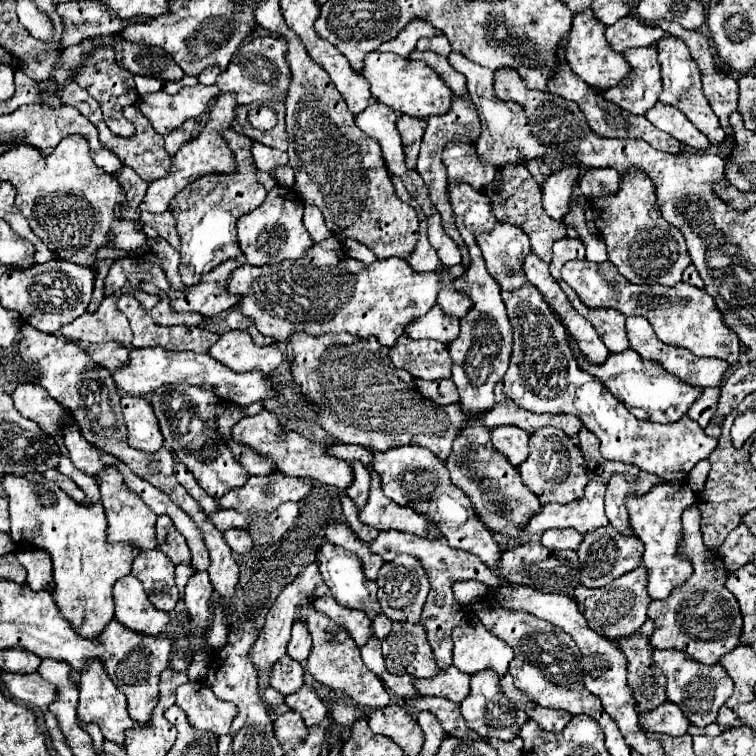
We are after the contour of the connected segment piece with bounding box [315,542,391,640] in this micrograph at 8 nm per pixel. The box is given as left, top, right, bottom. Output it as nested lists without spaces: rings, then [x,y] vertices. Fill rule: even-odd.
[[[323,542],[317,550],[317,556],[315,556],[315,562],[319,566],[319,572],[327,584],[327,588],[331,590],[333,598],[341,604],[341,606],[347,606],[347,608],[357,608],[357,610],[363,610],[371,620],[373,620],[373,630],[375,630],[375,636],[379,640],[385,640],[391,632],[391,620],[387,620],[387,616],[383,616],[383,610],[379,608],[379,602],[377,602],[377,582],[371,582],[365,578],[363,574],[363,566],[361,566],[361,560],[345,550],[345,548],[331,548],[333,544],[331,542]]]

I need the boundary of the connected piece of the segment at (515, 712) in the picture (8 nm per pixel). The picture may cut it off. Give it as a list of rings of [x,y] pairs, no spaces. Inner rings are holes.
[[[479,670],[477,674],[471,676],[471,692],[469,696],[461,702],[461,712],[463,718],[467,720],[469,728],[477,732],[483,738],[499,738],[499,740],[513,740],[519,732],[519,728],[527,722],[527,714],[517,708],[499,688],[499,676],[491,670]]]

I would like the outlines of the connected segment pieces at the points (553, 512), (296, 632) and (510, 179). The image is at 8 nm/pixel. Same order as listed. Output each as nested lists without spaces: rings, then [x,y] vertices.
[[[591,480],[587,484],[583,500],[565,506],[545,504],[539,516],[531,518],[531,522],[523,532],[535,534],[535,532],[545,532],[549,528],[575,528],[577,532],[587,534],[601,526],[607,526],[609,520],[605,516],[603,496],[605,496],[605,484],[601,480]]]
[[[295,620],[291,640],[287,642],[287,654],[297,662],[305,662],[309,658],[309,652],[311,652],[311,636],[307,628],[303,628],[303,624]]]
[[[505,164],[495,172],[495,180],[483,188],[491,202],[497,222],[509,222],[519,226],[531,240],[531,252],[537,254],[545,264],[551,262],[551,246],[565,238],[565,224],[561,220],[551,220],[541,204],[541,190],[531,178],[531,174],[521,164]]]

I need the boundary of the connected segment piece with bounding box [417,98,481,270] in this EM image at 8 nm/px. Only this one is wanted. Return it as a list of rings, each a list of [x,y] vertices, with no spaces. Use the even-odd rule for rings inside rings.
[[[455,98],[455,104],[451,104],[451,112],[447,112],[447,116],[431,116],[431,120],[427,120],[427,130],[425,130],[425,136],[423,136],[423,146],[421,146],[419,160],[417,160],[417,172],[421,174],[423,182],[427,184],[429,198],[431,198],[433,206],[437,208],[437,212],[443,218],[443,228],[457,242],[457,246],[461,248],[465,270],[469,268],[469,262],[471,260],[469,260],[469,254],[467,254],[467,246],[461,240],[461,234],[459,234],[459,230],[455,226],[451,204],[447,200],[447,172],[445,172],[445,168],[441,164],[441,152],[443,152],[445,144],[451,142],[451,140],[461,140],[461,142],[475,144],[477,138],[479,138],[479,132],[481,132],[481,128],[479,128],[479,116],[477,116],[475,104],[471,104],[471,100],[459,100],[459,98]]]

